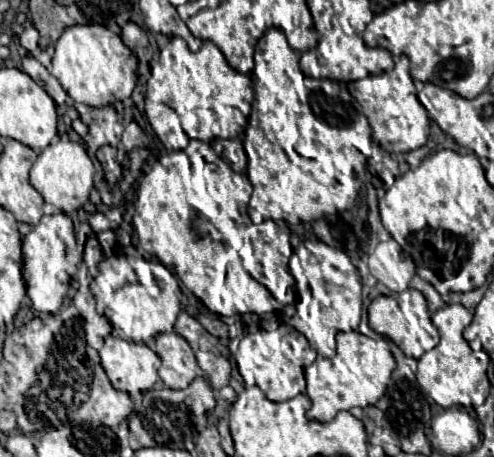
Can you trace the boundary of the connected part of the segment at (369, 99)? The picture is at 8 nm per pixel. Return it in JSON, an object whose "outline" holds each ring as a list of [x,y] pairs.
{"outline":[[[402,55],[390,73],[370,75],[360,81],[348,83],[350,95],[362,105],[364,115],[370,121],[373,139],[388,153],[414,151],[428,141],[430,119],[424,105],[416,97],[416,87],[410,77],[410,59]]]}

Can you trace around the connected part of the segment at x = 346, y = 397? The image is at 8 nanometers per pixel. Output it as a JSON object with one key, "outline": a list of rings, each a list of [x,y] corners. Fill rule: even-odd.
{"outline":[[[358,331],[338,333],[338,353],[334,359],[316,359],[306,369],[308,397],[312,401],[312,409],[308,411],[308,419],[316,421],[332,421],[338,411],[352,407],[368,407],[376,405],[376,401],[386,391],[390,381],[390,373],[394,371],[394,357],[384,339],[370,339]]]}

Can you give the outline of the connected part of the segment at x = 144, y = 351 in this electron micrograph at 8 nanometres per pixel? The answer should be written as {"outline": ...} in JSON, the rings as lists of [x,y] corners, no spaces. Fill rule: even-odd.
{"outline":[[[112,335],[104,340],[104,347],[100,349],[102,367],[118,391],[128,391],[134,395],[134,393],[142,393],[142,391],[148,391],[154,387],[154,383],[158,379],[158,367],[160,367],[160,357],[156,353],[156,337],[158,335],[146,343],[126,341],[126,339],[116,338]]]}

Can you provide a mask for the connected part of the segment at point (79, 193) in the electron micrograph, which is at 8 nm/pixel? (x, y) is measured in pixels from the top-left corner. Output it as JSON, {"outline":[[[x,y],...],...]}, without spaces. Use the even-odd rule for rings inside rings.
{"outline":[[[54,141],[50,143],[36,159],[30,169],[30,183],[44,197],[46,203],[52,203],[62,213],[72,213],[90,201],[90,191],[94,187],[94,165],[84,149],[76,141]]]}

